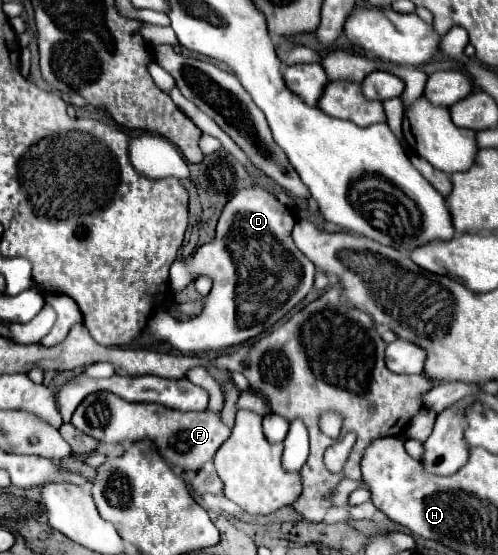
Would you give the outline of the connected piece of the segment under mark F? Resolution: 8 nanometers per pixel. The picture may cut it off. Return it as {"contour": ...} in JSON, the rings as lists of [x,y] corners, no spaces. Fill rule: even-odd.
{"contour":[[[94,392],[86,396],[72,414],[72,424],[84,434],[100,442],[136,442],[152,440],[158,446],[158,452],[170,464],[176,464],[184,470],[200,470],[210,462],[216,450],[226,442],[230,430],[220,422],[218,414],[208,410],[204,412],[180,412],[166,408],[162,404],[150,402],[126,402],[112,392]]]}

